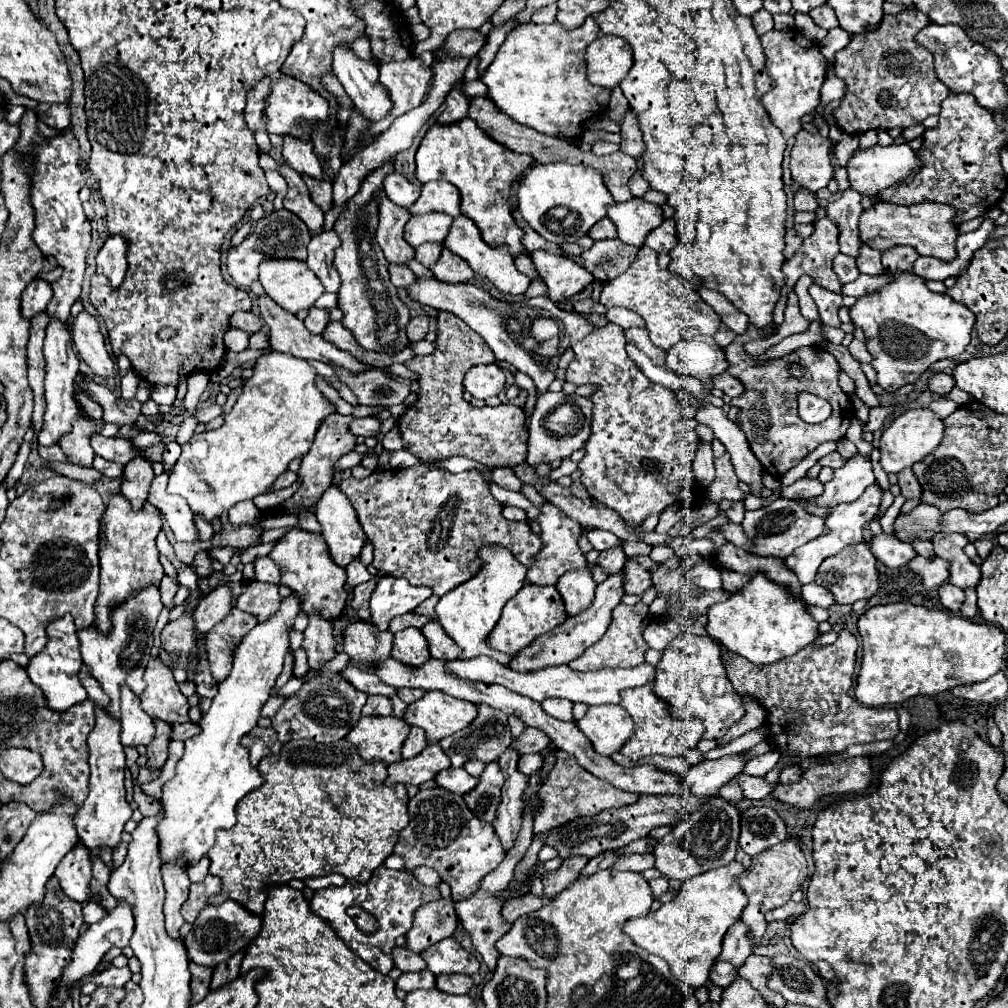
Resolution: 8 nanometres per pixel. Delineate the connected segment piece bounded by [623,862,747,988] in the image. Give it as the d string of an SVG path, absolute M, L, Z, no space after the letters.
M731 862L723 868L691 878L683 884L683 890L675 896L675 900L647 916L627 920L623 932L631 936L639 948L663 958L679 980L687 982L691 988L701 988L709 980L709 968L721 954L725 932L747 906L747 896L737 884L737 876L741 872L743 866L739 862Z

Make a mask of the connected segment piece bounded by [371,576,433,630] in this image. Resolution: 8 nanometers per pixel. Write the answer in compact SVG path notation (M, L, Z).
M383 576L371 594L371 622L379 630L387 630L395 616L413 612L431 594L429 588L415 588L407 580Z

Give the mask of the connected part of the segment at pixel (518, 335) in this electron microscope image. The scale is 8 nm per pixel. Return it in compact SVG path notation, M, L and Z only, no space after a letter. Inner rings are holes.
M419 276L415 278L415 282L411 286L407 286L407 294L411 300L415 300L423 306L429 306L435 310L445 310L445 312L451 312L457 318L461 318L471 330L475 330L479 336L485 338L487 346L495 354L495 362L509 362L519 372L525 372L527 376L531 376L539 394L547 392L549 384L555 380L553 372L557 370L557 362L559 362L559 356L563 354L563 350L569 348L571 344L575 344L575 340L581 340L583 336L587 336L587 332L591 332L595 328L585 316L579 316L575 312L563 312L555 304L551 304L551 300L547 300L545 296L519 300L519 308L515 310L509 302L497 300L487 290L477 288L473 284L467 284L467 282L447 284L447 282L439 282L433 278L427 280L427 278L419 278ZM537 318L551 318L557 324L557 328L559 328L557 352L539 352L543 342L535 340L535 336L533 336L533 322Z

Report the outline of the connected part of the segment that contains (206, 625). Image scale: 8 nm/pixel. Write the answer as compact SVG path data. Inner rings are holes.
M219 586L217 590L213 590L211 594L207 594L205 598L201 598L197 610L195 610L195 634L205 634L207 630L211 630L219 620L223 620L227 616L227 612L231 610L231 590L229 586Z

